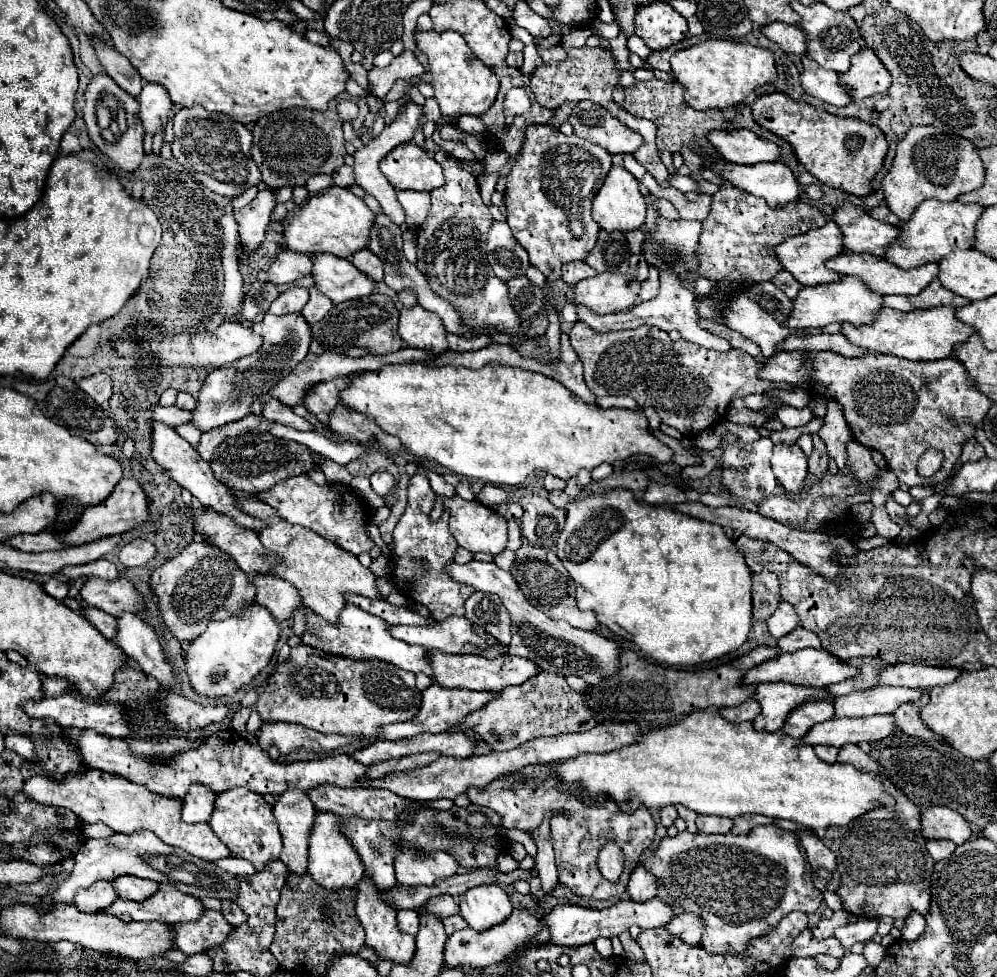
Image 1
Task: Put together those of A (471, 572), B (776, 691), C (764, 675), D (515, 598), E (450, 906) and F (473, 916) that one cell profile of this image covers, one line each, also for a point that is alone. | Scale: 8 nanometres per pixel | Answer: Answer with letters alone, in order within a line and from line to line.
A D
B
C
E
F

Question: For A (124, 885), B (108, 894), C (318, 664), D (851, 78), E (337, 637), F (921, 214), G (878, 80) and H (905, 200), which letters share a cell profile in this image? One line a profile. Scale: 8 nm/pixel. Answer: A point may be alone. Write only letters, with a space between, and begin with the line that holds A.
A
B
C
D G
E
F
H

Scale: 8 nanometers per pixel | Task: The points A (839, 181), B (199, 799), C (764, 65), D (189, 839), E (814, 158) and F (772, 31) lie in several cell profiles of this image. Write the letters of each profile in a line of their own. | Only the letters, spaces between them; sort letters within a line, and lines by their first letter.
A E
B
C
D
F

